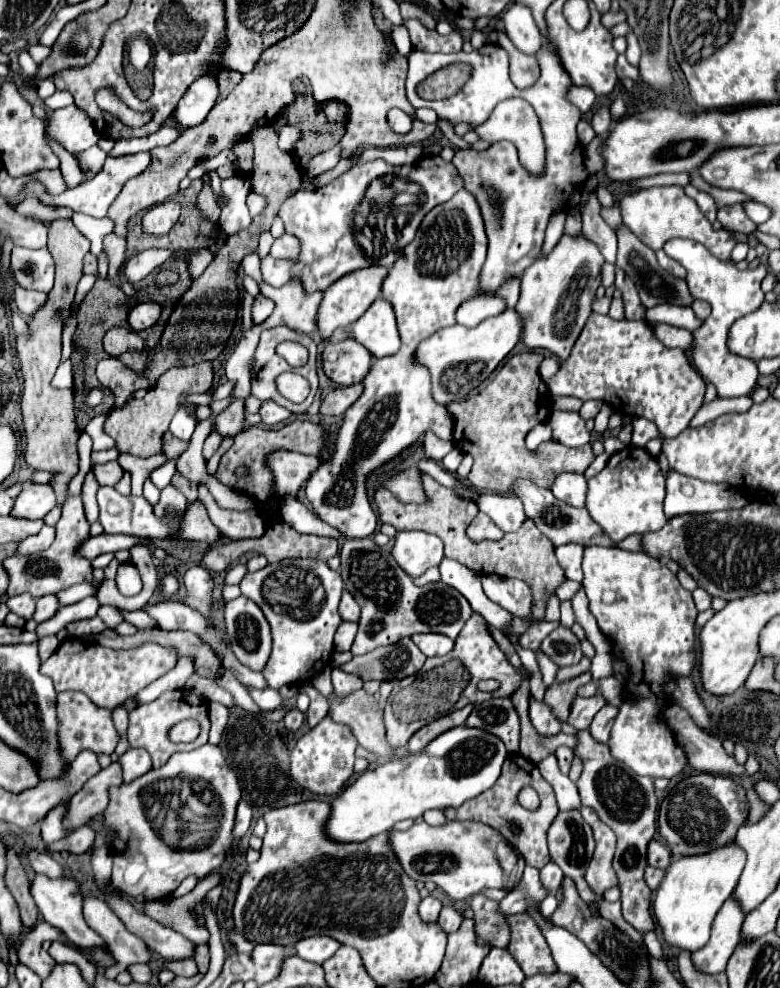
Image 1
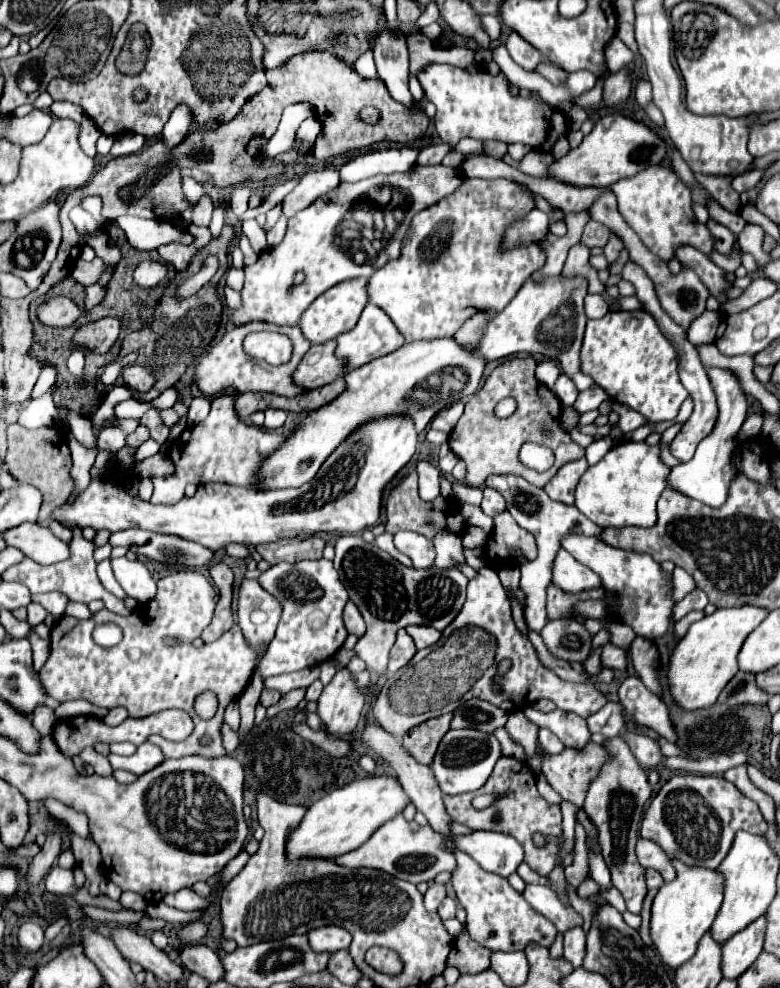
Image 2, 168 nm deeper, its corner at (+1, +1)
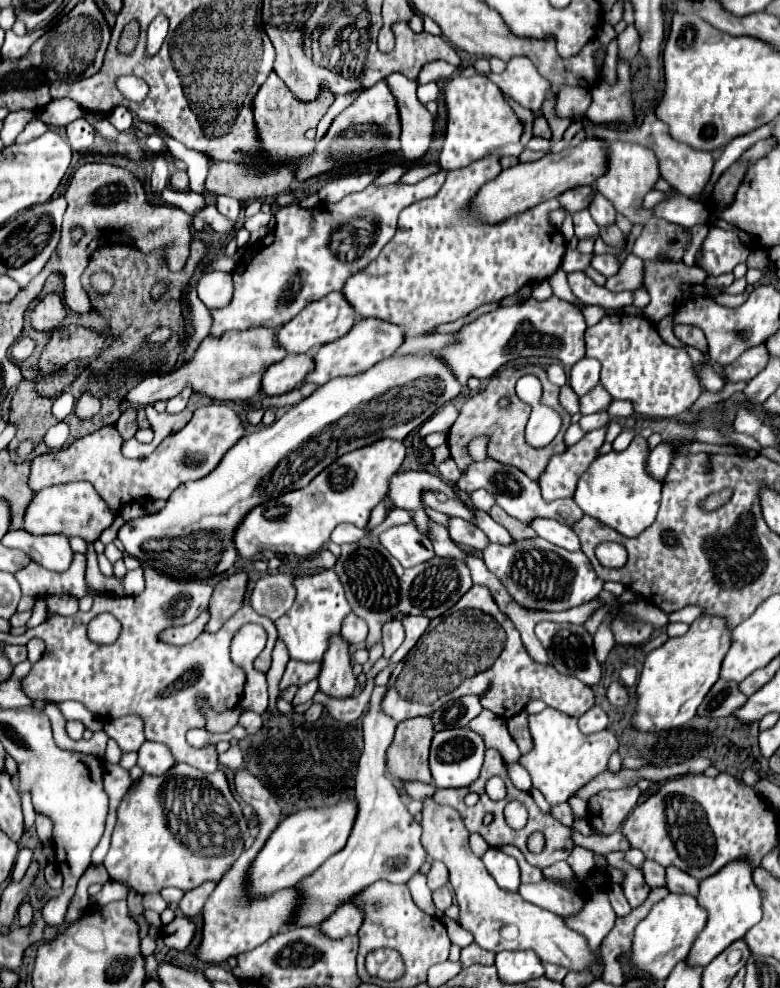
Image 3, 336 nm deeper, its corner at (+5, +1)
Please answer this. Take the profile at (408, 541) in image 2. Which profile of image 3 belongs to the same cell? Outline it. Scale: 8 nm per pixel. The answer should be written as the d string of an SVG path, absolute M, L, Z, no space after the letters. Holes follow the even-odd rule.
M402 524L388 528L386 532L380 534L380 544L404 566L412 568L416 564L428 562L434 558L432 542L424 538L416 526L412 524Z

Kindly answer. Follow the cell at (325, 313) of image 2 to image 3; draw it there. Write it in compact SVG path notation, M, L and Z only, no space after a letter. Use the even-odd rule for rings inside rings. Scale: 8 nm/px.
M332 292L312 304L308 304L296 318L292 318L292 322L286 322L280 330L278 330L278 342L290 352L290 354L302 354L302 352L310 352L314 346L322 346L326 342L338 340L340 336L344 336L356 322L358 314L352 308L352 304L344 298L342 292Z

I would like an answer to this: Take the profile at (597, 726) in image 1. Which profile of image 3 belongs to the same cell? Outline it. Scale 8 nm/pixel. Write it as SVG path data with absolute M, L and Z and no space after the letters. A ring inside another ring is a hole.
M594 706L590 708L580 720L578 720L578 726L584 734L594 734L594 732L600 732L600 730L606 730L608 726L608 716L606 712L600 708L600 706Z

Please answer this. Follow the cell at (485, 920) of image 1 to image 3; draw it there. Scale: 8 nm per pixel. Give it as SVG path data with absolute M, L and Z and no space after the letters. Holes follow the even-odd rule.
M432 796L420 798L422 802L422 846L430 860L440 860L450 872L450 884L454 888L456 902L460 906L460 926L472 932L474 942L490 952L502 950L534 950L540 960L560 964L568 970L590 968L596 956L588 950L586 940L570 930L560 916L526 902L518 892L500 888L488 874L486 866L468 846L468 830L456 810L440 806Z

